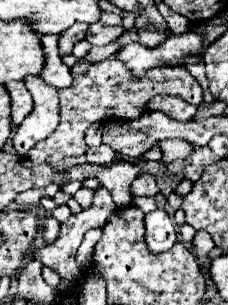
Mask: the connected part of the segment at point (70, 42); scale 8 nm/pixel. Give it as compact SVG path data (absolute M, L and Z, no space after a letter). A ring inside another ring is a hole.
M73 24L73 28L67 28L65 32L59 34L59 52L61 54L69 54L73 50L73 46L85 38L89 24Z

